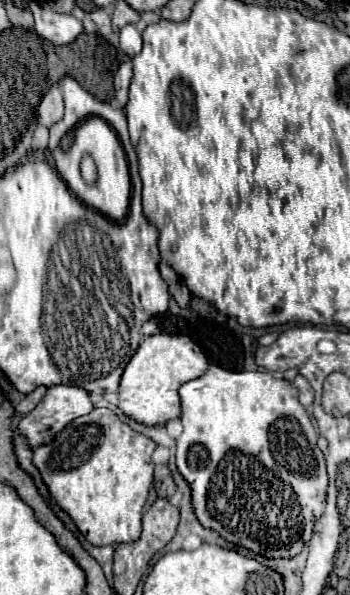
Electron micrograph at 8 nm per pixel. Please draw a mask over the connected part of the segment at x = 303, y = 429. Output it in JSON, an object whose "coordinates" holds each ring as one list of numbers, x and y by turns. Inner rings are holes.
{"coordinates":[[212,365,202,377,188,381,180,387,180,399,182,399,182,435,178,439,178,451,176,451,176,467,180,475,186,479,192,491,192,509,198,523,206,529,216,531,222,535,228,543,234,543,238,547,250,549,252,553,266,557,266,559,292,559,296,557,304,545,310,543,314,535,314,525,322,517,326,507,326,487,328,487,328,473,326,473,326,461,322,451,316,447,316,431,314,425,304,411,304,407,298,401,298,391,292,387,292,383,284,379,274,379,270,373,262,371,226,371,222,367]]}

